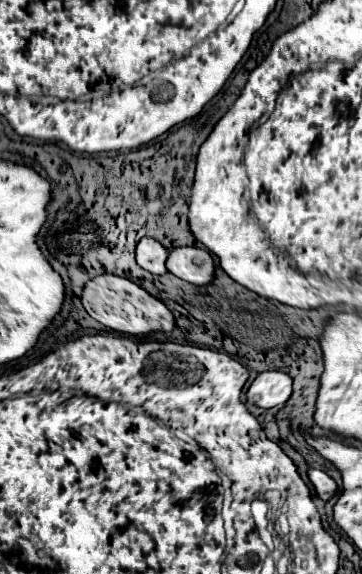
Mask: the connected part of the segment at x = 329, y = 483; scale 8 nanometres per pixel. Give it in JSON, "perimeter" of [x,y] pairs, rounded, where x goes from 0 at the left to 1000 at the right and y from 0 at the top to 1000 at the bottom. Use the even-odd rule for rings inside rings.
{"perimeter":[[[851,815],[851,836],[862,840],[862,847],[867,847],[867,854],[873,854],[873,864],[878,864],[884,871],[895,871],[895,875],[912,871],[912,864],[928,861],[928,854],[934,854],[928,840],[923,840],[895,819]]]}

